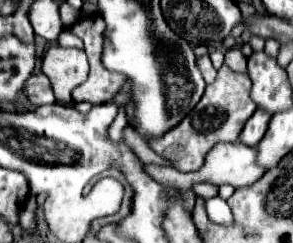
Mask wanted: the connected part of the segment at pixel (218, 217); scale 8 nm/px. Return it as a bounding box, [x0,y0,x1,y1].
[204,197,234,227]

